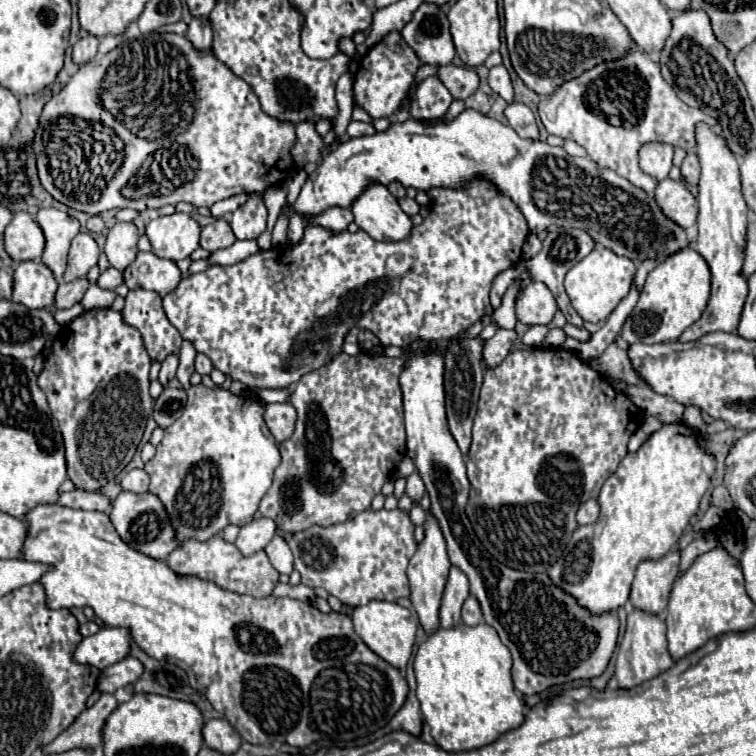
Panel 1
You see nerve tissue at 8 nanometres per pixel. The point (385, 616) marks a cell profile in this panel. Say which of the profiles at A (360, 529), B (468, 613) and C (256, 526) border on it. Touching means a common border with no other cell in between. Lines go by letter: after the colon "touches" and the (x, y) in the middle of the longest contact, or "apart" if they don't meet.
A: touches (371, 600)
B: apart
C: apart

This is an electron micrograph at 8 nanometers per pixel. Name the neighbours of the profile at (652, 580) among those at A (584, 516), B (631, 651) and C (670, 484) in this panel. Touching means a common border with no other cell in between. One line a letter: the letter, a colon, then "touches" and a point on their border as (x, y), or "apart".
A: apart
B: touches (646, 610)
C: touches (637, 565)

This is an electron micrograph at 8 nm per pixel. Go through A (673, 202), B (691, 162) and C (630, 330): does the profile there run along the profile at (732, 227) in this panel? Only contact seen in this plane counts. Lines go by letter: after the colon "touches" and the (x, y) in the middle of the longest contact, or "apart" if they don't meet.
A: touches (697, 210)
B: touches (699, 165)
C: touches (710, 289)

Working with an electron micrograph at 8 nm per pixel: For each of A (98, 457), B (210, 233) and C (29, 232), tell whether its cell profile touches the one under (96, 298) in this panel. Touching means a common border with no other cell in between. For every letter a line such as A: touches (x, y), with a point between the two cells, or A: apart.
A: touches (97, 308)
B: apart
C: apart

